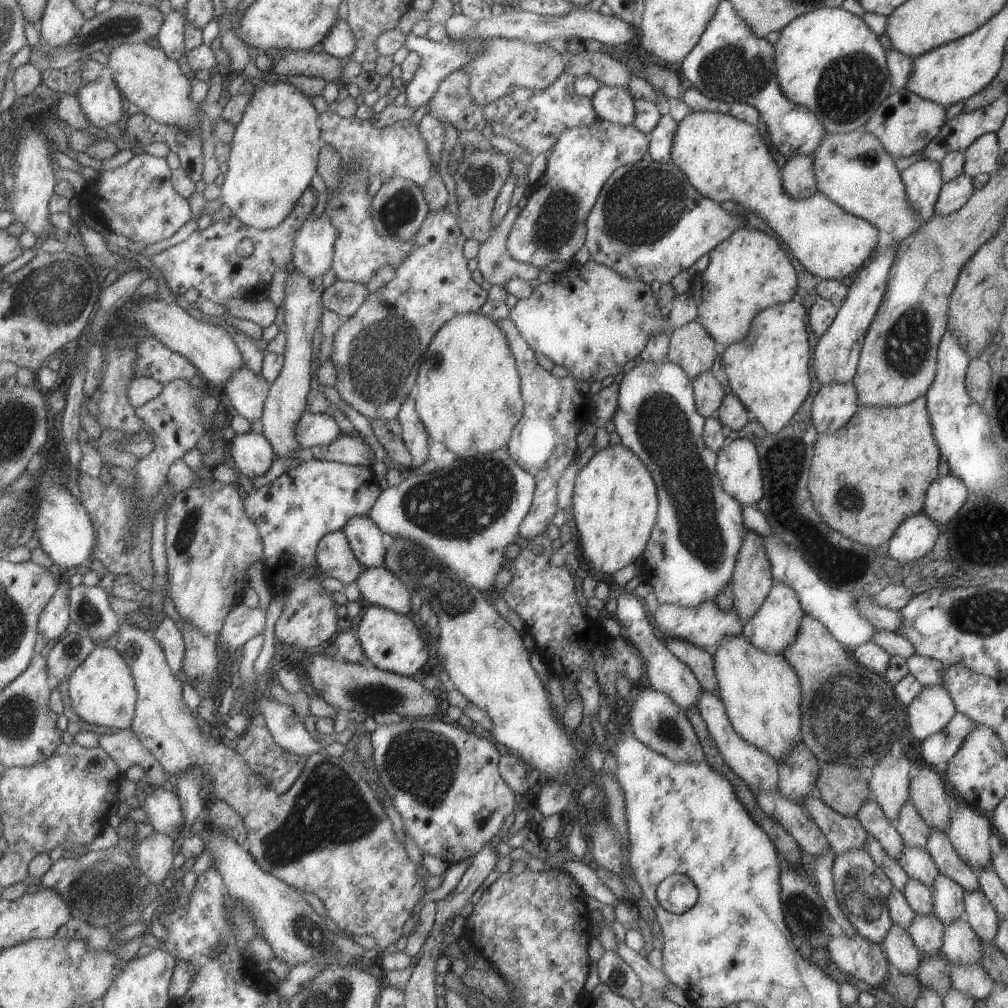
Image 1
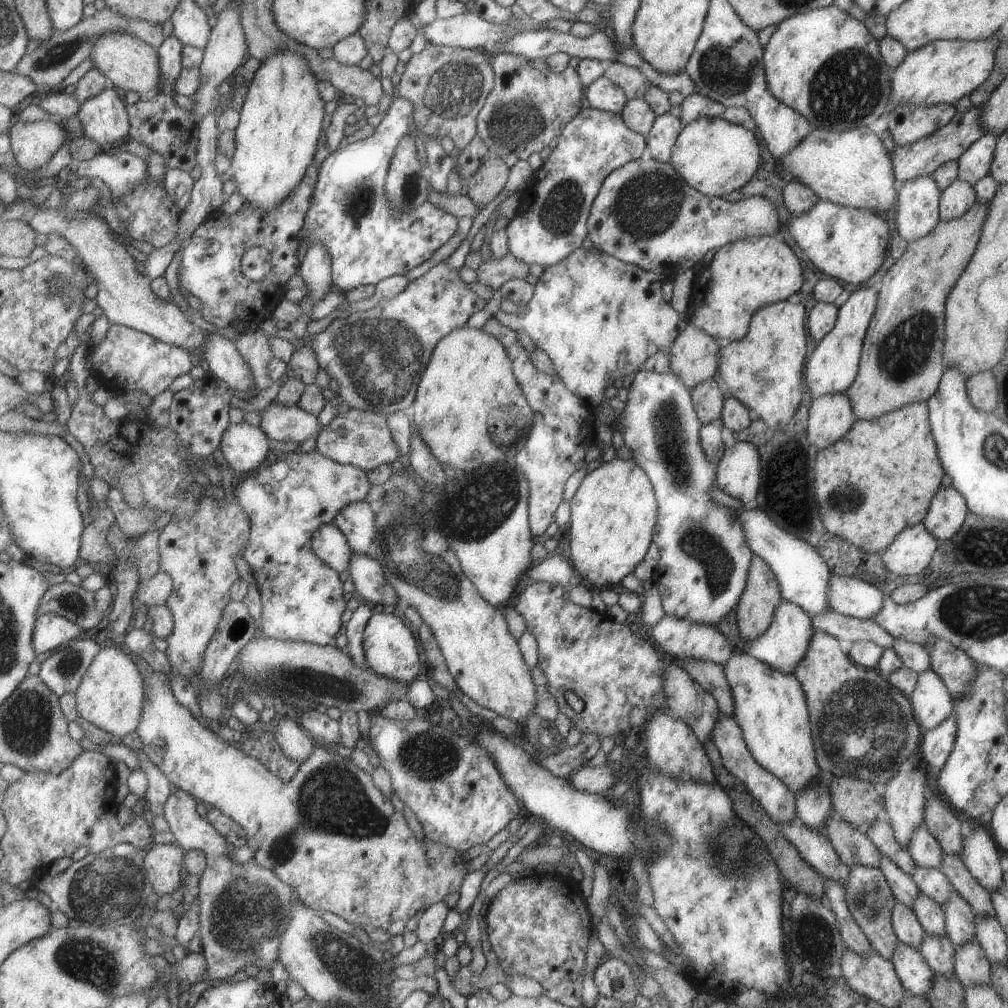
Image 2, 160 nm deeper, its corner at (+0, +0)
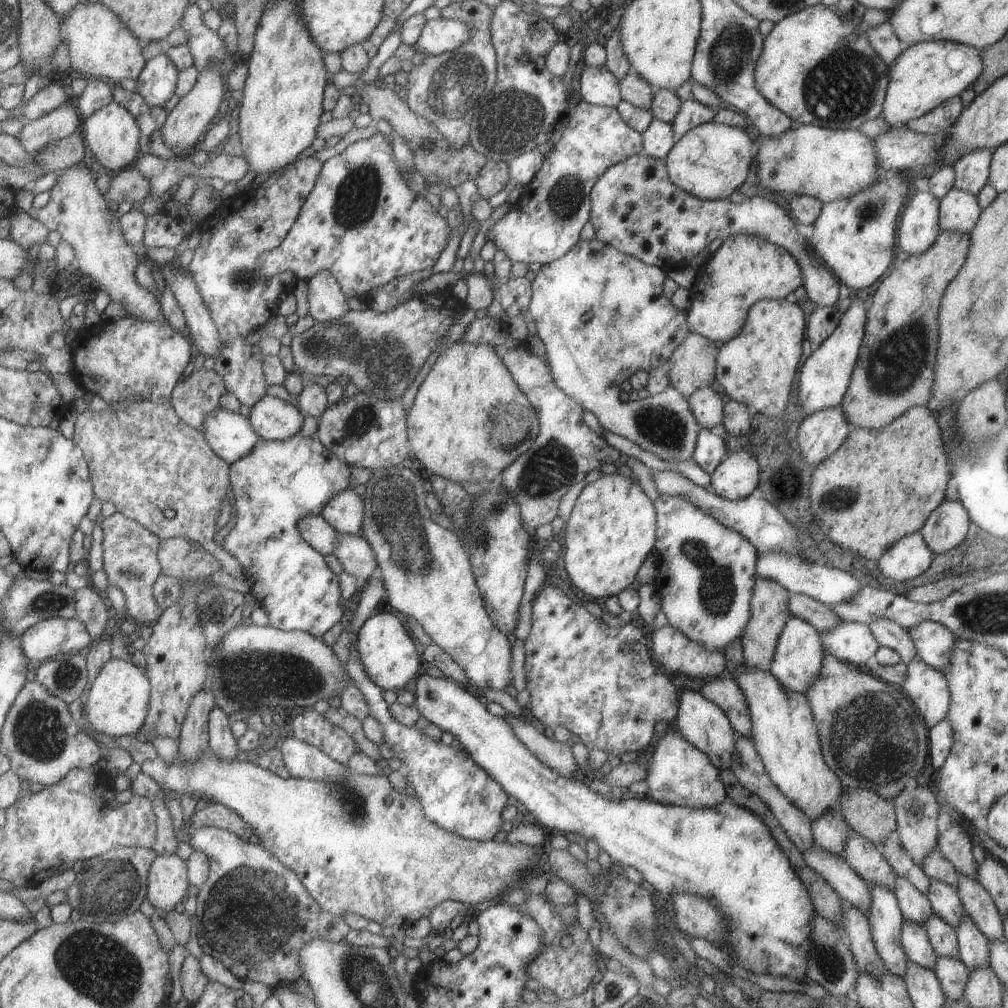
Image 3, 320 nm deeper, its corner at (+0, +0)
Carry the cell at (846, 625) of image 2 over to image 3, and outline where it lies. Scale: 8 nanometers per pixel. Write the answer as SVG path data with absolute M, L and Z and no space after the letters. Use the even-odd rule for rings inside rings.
M789 594L788 609L791 615L802 618L813 626L818 633L839 622L827 605L818 603L813 598L802 594Z

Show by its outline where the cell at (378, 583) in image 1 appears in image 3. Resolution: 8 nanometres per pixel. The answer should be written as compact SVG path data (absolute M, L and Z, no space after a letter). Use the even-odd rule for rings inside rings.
M337 533L332 554L340 562L344 572L359 580L371 578L378 566L373 549L361 535Z

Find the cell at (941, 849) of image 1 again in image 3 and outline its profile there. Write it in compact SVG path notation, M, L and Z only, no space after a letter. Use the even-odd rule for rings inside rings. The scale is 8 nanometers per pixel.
M958 874L958 897L962 902L964 914L985 935L988 941L1005 940L1003 923L993 899L975 880Z

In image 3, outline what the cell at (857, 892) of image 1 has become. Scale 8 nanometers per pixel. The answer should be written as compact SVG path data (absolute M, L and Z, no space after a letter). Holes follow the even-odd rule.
M867 882L871 904L868 923L871 938L884 968L892 975L903 978L908 958L900 943L901 923L904 921L895 895L886 888Z

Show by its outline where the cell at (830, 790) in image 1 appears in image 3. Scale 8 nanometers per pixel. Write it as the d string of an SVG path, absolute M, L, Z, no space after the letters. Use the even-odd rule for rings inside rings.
M843 789L839 812L849 828L878 847L896 830L892 801L867 789Z

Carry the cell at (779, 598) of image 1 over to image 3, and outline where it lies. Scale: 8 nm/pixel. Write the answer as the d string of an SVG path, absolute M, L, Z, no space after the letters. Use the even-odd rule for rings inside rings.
M790 614L781 634L778 636L774 656L771 659L768 671L787 690L804 695L812 685L812 682L817 680L823 657L824 650L821 646L818 632L802 618Z

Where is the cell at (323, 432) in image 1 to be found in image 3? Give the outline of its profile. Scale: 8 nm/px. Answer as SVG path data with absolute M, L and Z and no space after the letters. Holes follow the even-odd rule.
M265 393L250 406L247 418L259 439L280 441L299 432L303 417L293 405Z

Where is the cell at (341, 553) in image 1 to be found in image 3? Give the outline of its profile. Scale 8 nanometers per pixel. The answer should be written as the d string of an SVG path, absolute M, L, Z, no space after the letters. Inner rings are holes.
M319 514L303 515L296 524L299 536L319 554L332 554L336 545L336 530Z

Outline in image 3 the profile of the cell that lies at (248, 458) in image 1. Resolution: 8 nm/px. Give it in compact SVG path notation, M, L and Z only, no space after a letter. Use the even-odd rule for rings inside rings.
M223 407L206 414L201 431L211 450L228 465L247 454L259 440L247 417Z

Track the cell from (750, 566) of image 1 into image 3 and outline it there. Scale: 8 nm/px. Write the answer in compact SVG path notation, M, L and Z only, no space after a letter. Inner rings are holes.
M755 577L752 597L750 598L751 616L746 629L740 636L745 668L769 670L778 636L781 634L786 620L790 617L788 596L789 593L780 584Z

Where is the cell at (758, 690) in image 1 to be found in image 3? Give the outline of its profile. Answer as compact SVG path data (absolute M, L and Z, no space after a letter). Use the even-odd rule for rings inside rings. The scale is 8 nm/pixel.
M743 667L734 678L747 703L752 724L750 738L771 782L810 821L829 811L839 812L842 784L823 758L807 697L787 690L769 671Z

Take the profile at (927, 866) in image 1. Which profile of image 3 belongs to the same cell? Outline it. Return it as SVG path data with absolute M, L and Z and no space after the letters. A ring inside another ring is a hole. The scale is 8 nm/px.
M930 879L925 896L929 899L932 912L955 930L964 916L964 908L956 890L945 883Z

